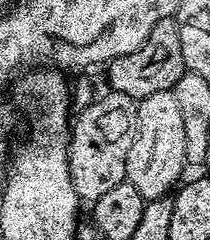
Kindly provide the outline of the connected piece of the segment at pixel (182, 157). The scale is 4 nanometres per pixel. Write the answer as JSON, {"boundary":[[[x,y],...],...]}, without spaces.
{"boundary":[[[163,91],[139,100],[136,112],[138,133],[134,145],[130,145],[130,157],[126,157],[126,182],[134,185],[145,201],[162,199],[181,182],[180,174],[186,171],[186,128],[182,126],[182,109],[171,91]]]}

